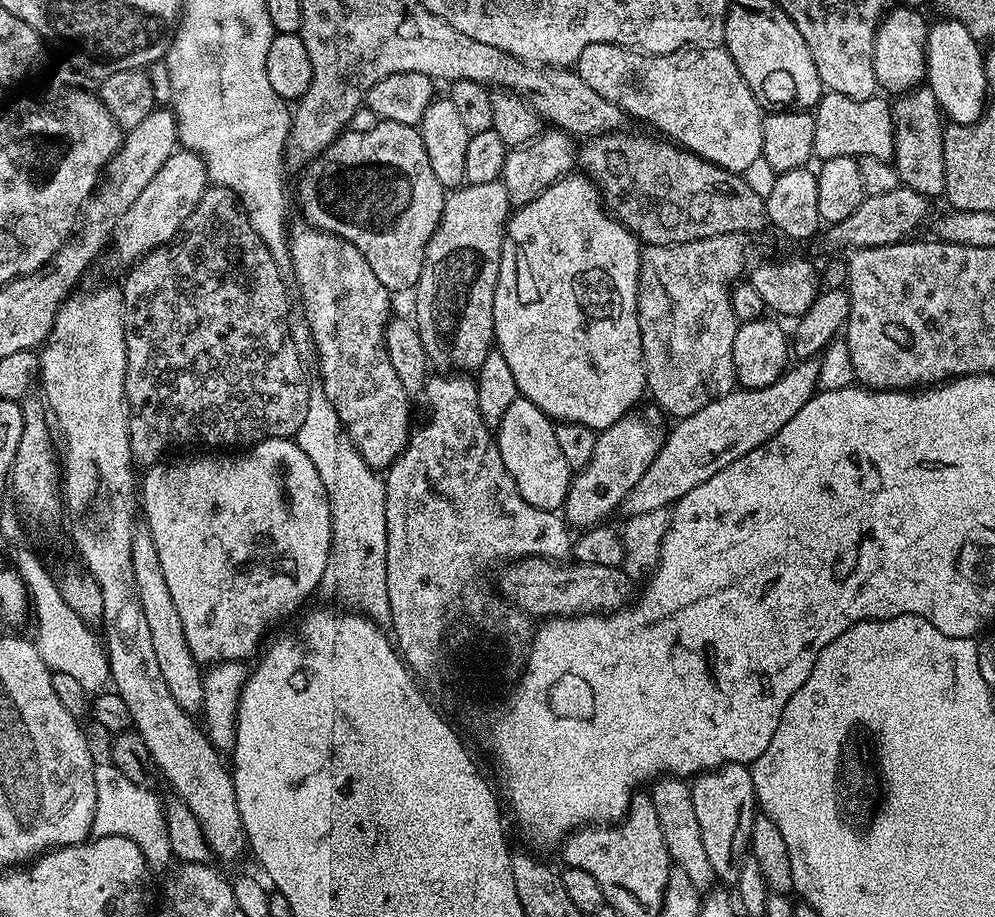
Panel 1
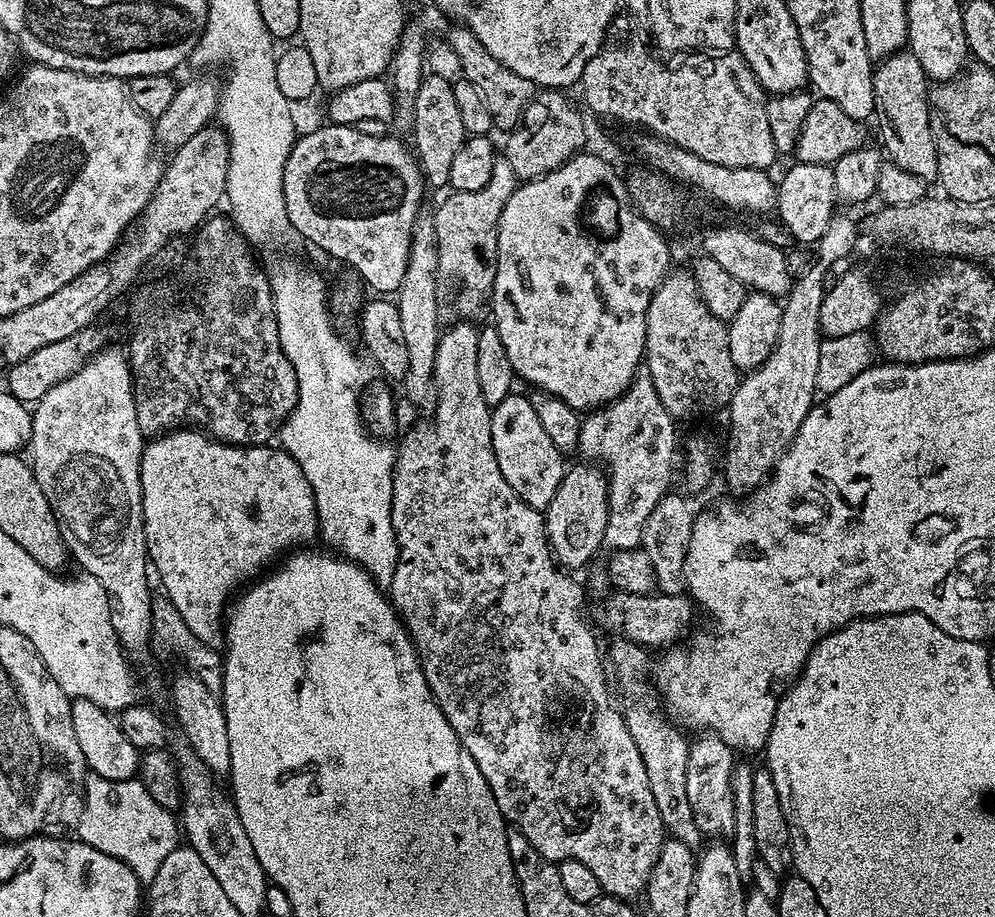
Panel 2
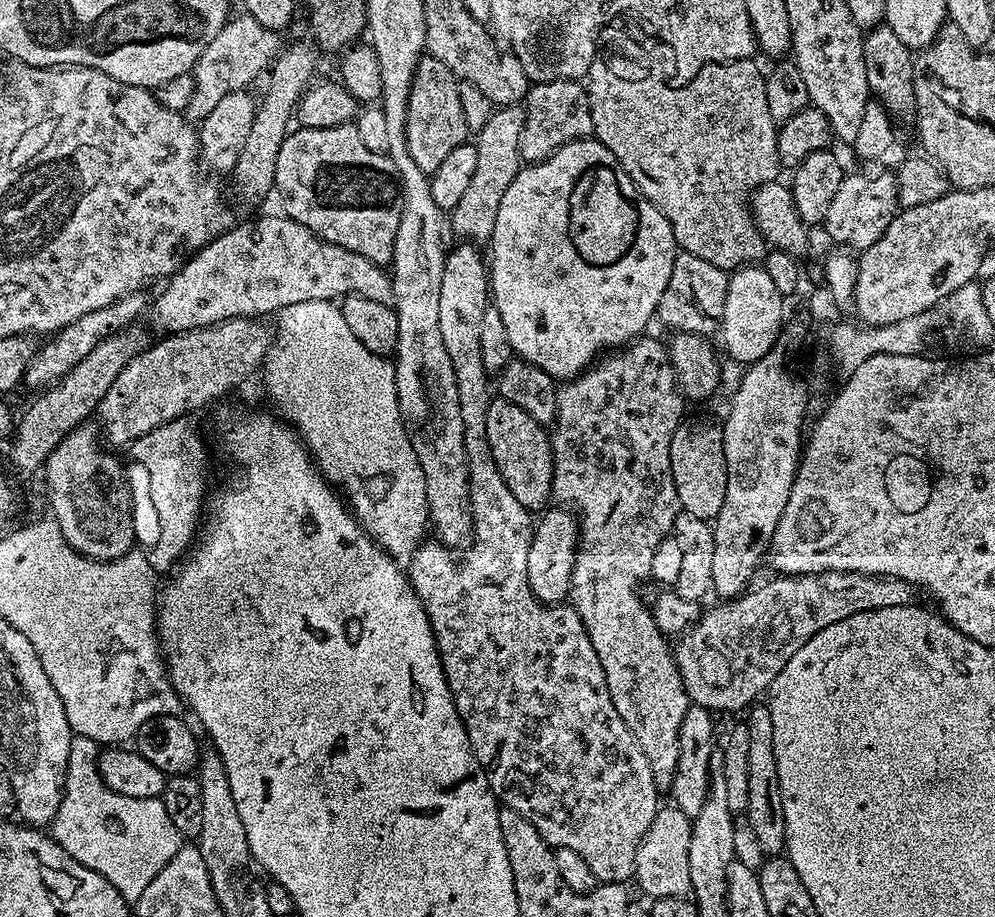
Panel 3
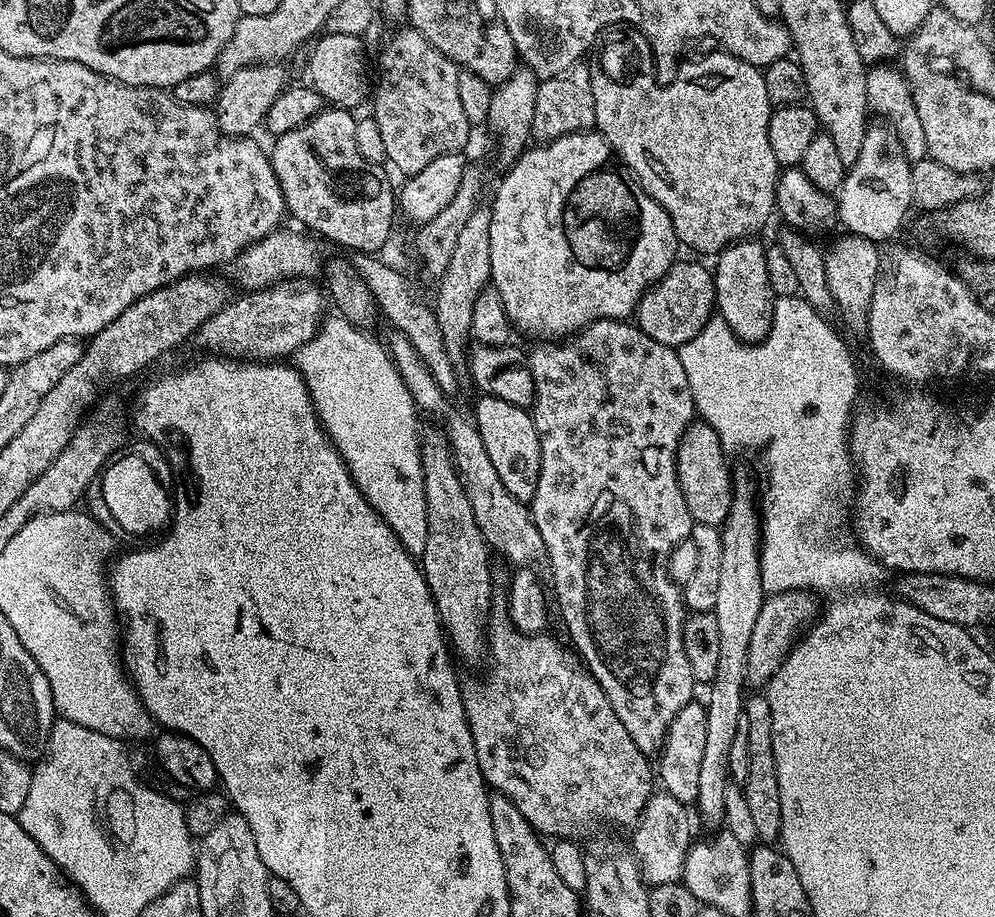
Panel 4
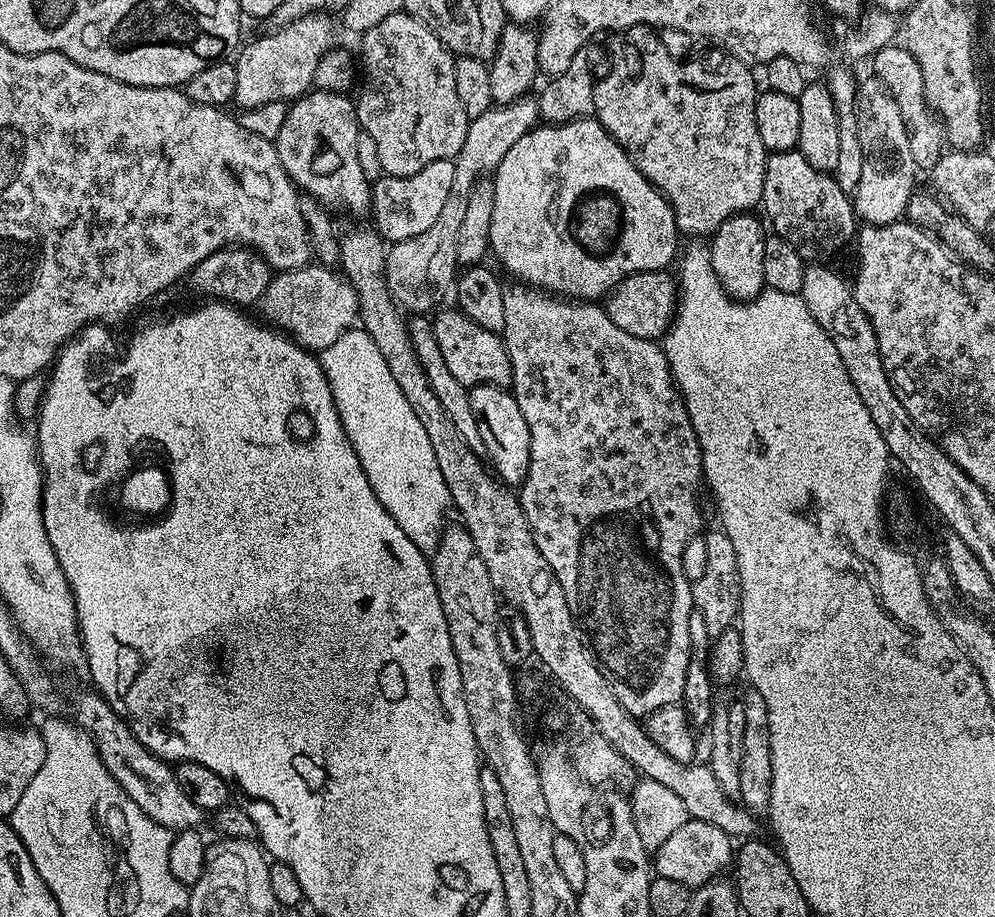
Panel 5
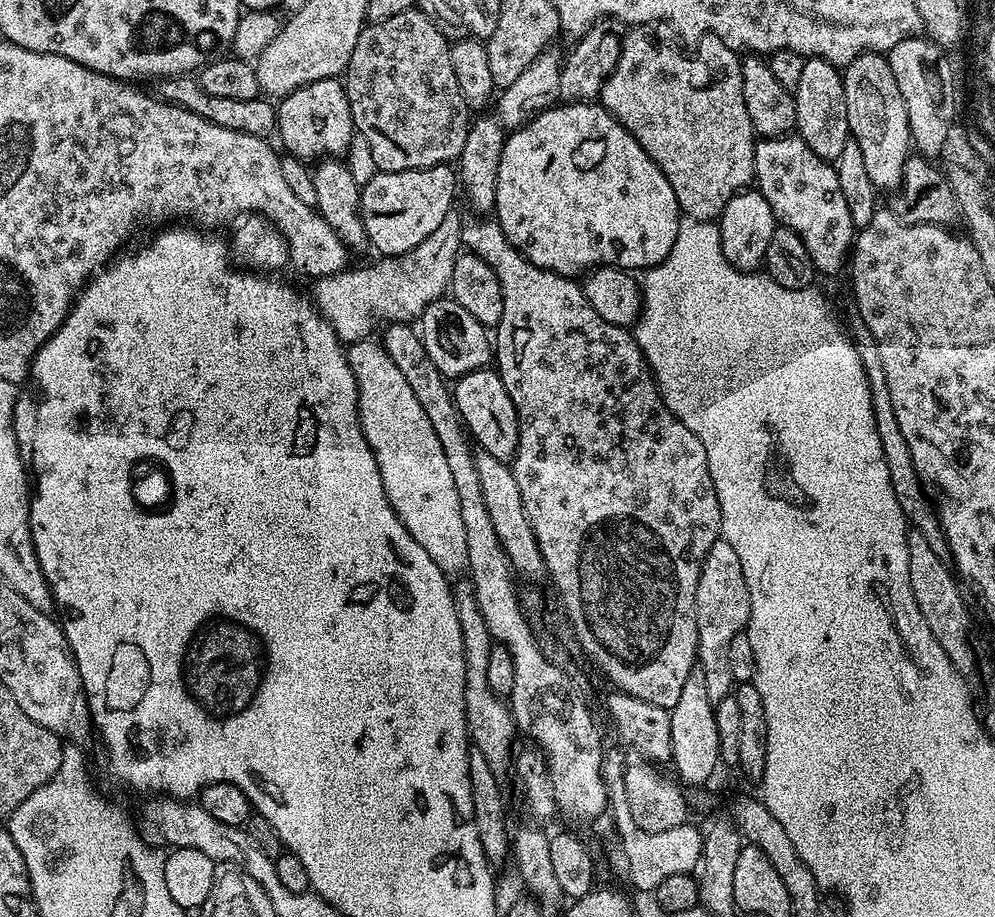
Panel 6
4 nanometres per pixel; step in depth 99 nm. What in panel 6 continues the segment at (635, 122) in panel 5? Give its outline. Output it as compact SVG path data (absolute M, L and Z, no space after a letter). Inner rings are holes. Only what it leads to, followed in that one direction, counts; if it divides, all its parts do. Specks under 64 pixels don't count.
M644 30L629 31L624 39L620 41L620 54L626 54L630 58L636 58L636 50L626 50L626 46L636 46L644 52L640 52L640 62L648 62L646 70L646 82L634 80L634 86L622 86L628 88L624 94L614 94L620 96L616 98L598 98L604 109L614 117L615 120L625 128L633 138L650 154L650 158L666 174L666 182L674 186L674 194L678 198L678 206L685 217L694 220L715 221L719 217L721 210L734 198L736 192L745 191L754 180L754 150L758 139L752 131L750 114L746 114L746 98L742 98L742 74L740 73L741 57L735 48L726 46L722 38L707 32L702 39L695 41L694 48L702 48L702 58L712 62L714 68L720 68L718 74L724 78L718 82L712 94L704 94L698 90L690 88L680 88L680 74L674 72L674 68L668 68L667 61L662 60L664 54L658 54L660 60L656 60L656 72L652 72L652 62L644 60L644 56L652 56L650 48L650 34Z

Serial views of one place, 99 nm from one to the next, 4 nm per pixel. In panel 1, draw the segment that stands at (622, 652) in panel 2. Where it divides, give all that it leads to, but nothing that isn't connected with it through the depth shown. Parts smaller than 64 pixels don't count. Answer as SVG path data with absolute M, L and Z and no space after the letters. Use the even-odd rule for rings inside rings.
M666 775L659 777L651 788L650 795L658 810L658 823L662 826L662 838L666 838L666 850L673 865L685 871L700 893L707 893L717 883L717 878L702 843L702 830L698 826L698 817L694 811L691 783L678 776Z

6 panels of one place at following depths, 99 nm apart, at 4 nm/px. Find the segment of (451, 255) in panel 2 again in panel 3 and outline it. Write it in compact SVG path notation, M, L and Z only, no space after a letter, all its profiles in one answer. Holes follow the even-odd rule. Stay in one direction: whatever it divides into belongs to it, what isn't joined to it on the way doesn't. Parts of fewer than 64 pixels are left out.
M523 107L496 108L490 122L475 133L474 143L478 150L478 163L474 169L474 179L464 193L458 206L450 209L450 232L464 242L491 241L494 230L494 218L498 218L498 206L502 206L502 198L510 182L520 173L522 161L518 150L518 138L522 138Z

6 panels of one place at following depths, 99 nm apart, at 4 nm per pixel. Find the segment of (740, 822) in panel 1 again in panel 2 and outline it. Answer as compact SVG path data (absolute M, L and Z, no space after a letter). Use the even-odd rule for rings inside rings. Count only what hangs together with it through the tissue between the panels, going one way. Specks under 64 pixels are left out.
M700 734L688 745L686 762L686 794L690 798L690 810L694 810L694 822L704 838L728 838L734 830L734 796L731 793L731 772L737 757L722 738Z

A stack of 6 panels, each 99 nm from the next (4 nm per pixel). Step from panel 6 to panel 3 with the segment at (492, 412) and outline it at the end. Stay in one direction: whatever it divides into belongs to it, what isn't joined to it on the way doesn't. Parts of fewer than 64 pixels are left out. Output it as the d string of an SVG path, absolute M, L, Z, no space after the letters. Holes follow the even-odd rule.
M496 398L486 410L486 434L492 457L506 486L510 486L510 494L514 494L514 498L518 498L524 508L543 509L552 494L554 474L552 442L545 425L534 422L534 418L530 418L522 406L514 406L514 402Z

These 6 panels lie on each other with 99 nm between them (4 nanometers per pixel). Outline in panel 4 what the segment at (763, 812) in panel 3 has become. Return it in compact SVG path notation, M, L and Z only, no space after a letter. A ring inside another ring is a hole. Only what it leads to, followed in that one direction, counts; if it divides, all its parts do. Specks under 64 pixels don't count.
M749 695L743 701L743 713L747 719L749 772L742 783L742 789L751 813L748 824L754 828L761 843L773 845L779 841L781 832L782 802L778 794L778 770L774 762L774 722L770 718L770 702L767 695Z

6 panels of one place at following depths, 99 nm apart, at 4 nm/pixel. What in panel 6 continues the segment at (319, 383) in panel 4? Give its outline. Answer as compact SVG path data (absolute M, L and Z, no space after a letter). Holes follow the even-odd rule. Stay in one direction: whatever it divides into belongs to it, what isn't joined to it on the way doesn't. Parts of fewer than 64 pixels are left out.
M365 338L349 344L346 348L348 365L356 379L358 390L358 410L360 411L360 429L364 432L366 442L378 462L378 470L382 474L382 486L386 490L386 498L390 498L390 506L398 514L402 526L438 562L445 574L464 572L468 567L466 558L466 526L462 526L462 510L458 489L454 486L454 474L446 466L446 454L442 454L442 446L438 442L438 434L434 434L434 426L430 426L430 418L426 418L426 410L418 406L418 398L414 398L414 390L406 382L406 377L390 362L383 343L375 339Z

